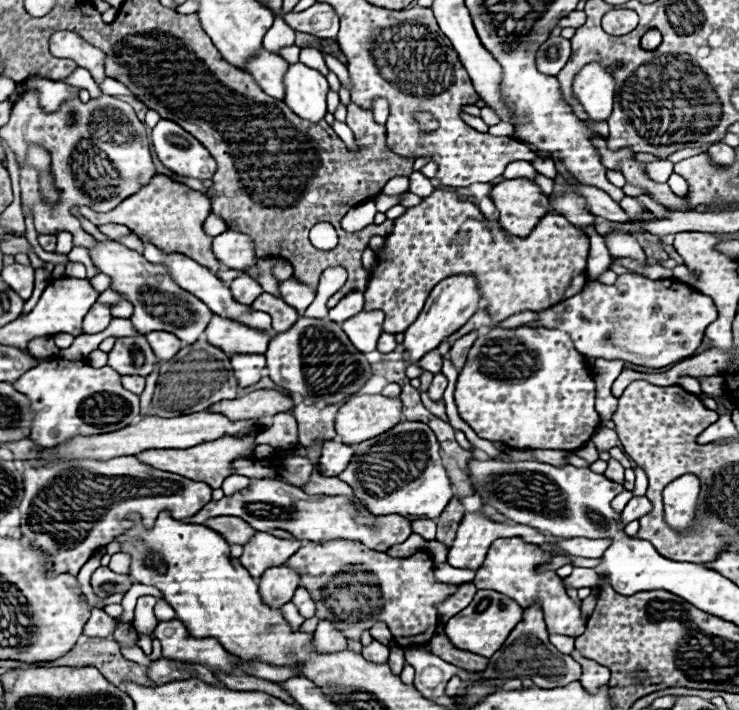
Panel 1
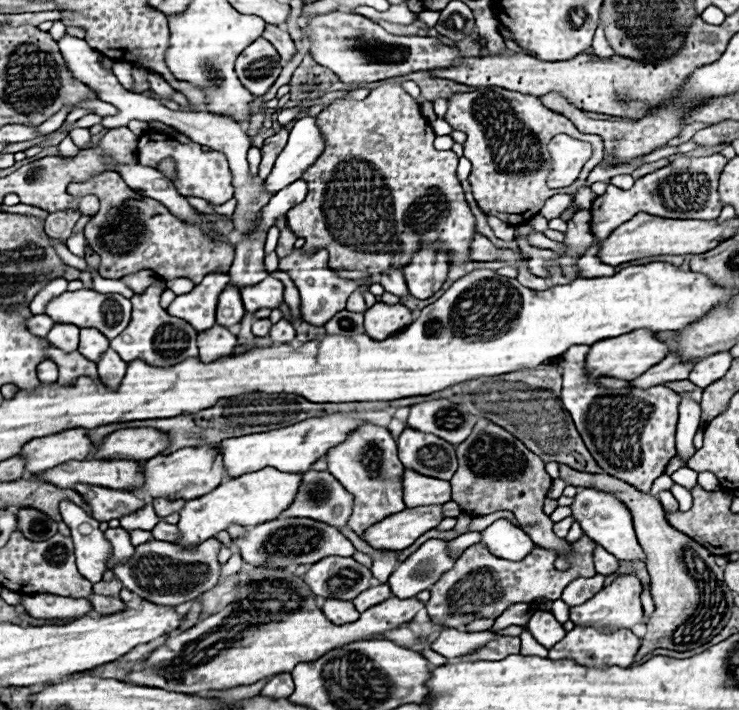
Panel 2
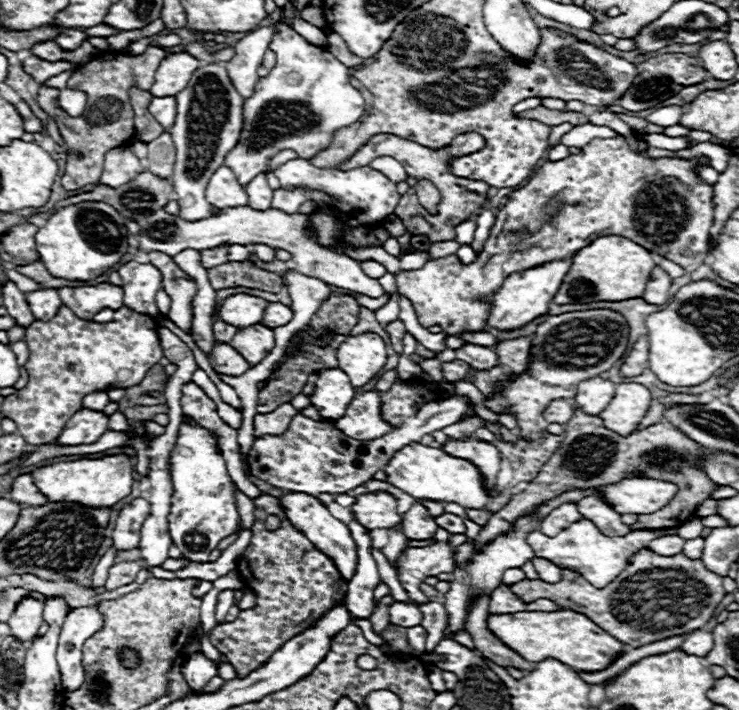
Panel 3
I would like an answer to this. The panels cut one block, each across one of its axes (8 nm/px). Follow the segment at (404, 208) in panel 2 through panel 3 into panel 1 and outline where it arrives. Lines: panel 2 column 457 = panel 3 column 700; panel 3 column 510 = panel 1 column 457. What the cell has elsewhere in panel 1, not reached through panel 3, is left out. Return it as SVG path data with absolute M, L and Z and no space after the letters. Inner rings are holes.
M436 188L434 196L426 196L426 200L422 200L418 206L408 208L398 220L394 220L392 232L384 238L384 248L376 252L376 266L372 266L370 270L370 280L364 292L364 308L382 310L386 314L382 326L384 332L404 332L422 312L430 288L448 276L464 272L478 278L482 292L482 308L490 312L494 322L502 322L512 314L524 310L538 312L542 308L548 308L550 304L558 304L558 300L566 300L578 294L588 282L588 248L588 238L578 228L574 228L564 216L548 213L528 237L518 238L502 230L498 220L486 220L476 204L460 202L460 196L456 192L444 192Z

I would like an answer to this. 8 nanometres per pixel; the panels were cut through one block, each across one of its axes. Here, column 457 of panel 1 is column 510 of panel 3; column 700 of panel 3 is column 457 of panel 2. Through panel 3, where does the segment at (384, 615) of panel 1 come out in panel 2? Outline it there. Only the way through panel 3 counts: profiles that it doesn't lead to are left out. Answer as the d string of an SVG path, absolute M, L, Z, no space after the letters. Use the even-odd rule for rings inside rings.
M582 534L582 538L578 542L572 542L570 546L574 560L568 570L556 570L554 562L558 558L558 552L542 546L534 546L534 550L520 562L502 560L490 554L484 544L470 546L468 550L464 550L460 560L456 560L454 568L432 586L432 596L428 600L430 620L446 628L458 628L460 624L470 624L476 618L498 618L508 606L518 602L532 604L536 598L558 600L562 588L566 588L570 580L578 576L590 578L596 574L592 562L596 542Z

